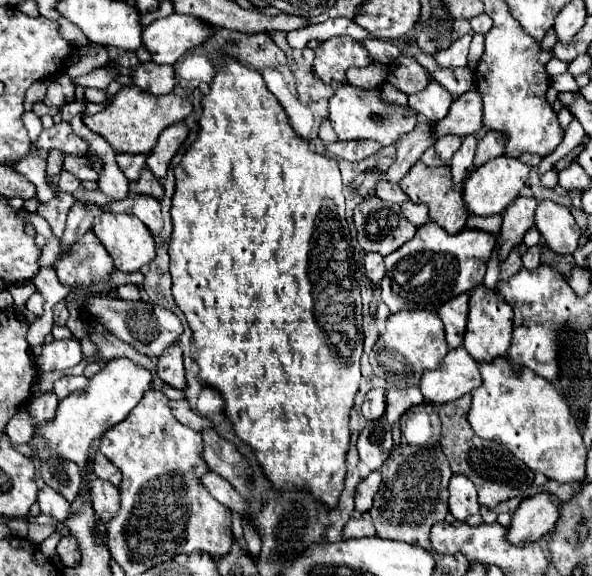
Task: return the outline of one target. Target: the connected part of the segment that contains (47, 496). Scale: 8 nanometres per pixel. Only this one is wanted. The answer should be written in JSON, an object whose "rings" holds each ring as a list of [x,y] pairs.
{"rings":[[[44,485],[44,489],[40,489],[38,493],[38,505],[42,509],[44,515],[56,519],[56,521],[64,521],[68,517],[68,507],[70,503],[64,501],[64,497],[60,493],[56,493],[52,487]]]}

